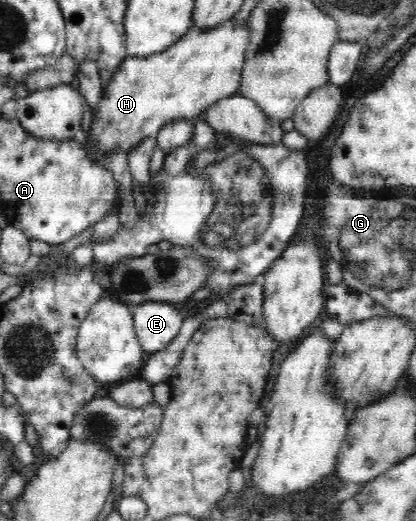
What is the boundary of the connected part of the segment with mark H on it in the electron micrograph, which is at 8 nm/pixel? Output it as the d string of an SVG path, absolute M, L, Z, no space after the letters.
M233 17L225 25L209 33L201 33L201 30L193 27L175 45L150 57L127 57L121 66L115 70L109 88L105 94L105 102L98 103L99 118L93 124L93 140L105 148L105 154L115 150L117 146L125 152L131 152L137 144L141 144L145 137L157 136L167 124L175 124L179 120L197 120L203 117L207 110L215 106L215 102L233 97L239 93L240 79L244 64L245 52L249 44L248 24L241 24Z

